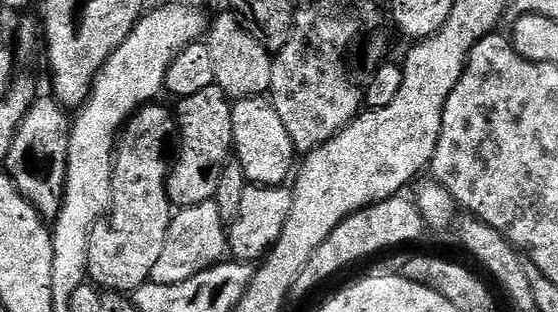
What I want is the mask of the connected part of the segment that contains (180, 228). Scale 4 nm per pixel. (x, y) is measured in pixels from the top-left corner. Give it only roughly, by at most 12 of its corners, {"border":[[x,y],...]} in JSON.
{"border":[[216,200],[172,214],[155,283],[183,283],[227,253]]}

